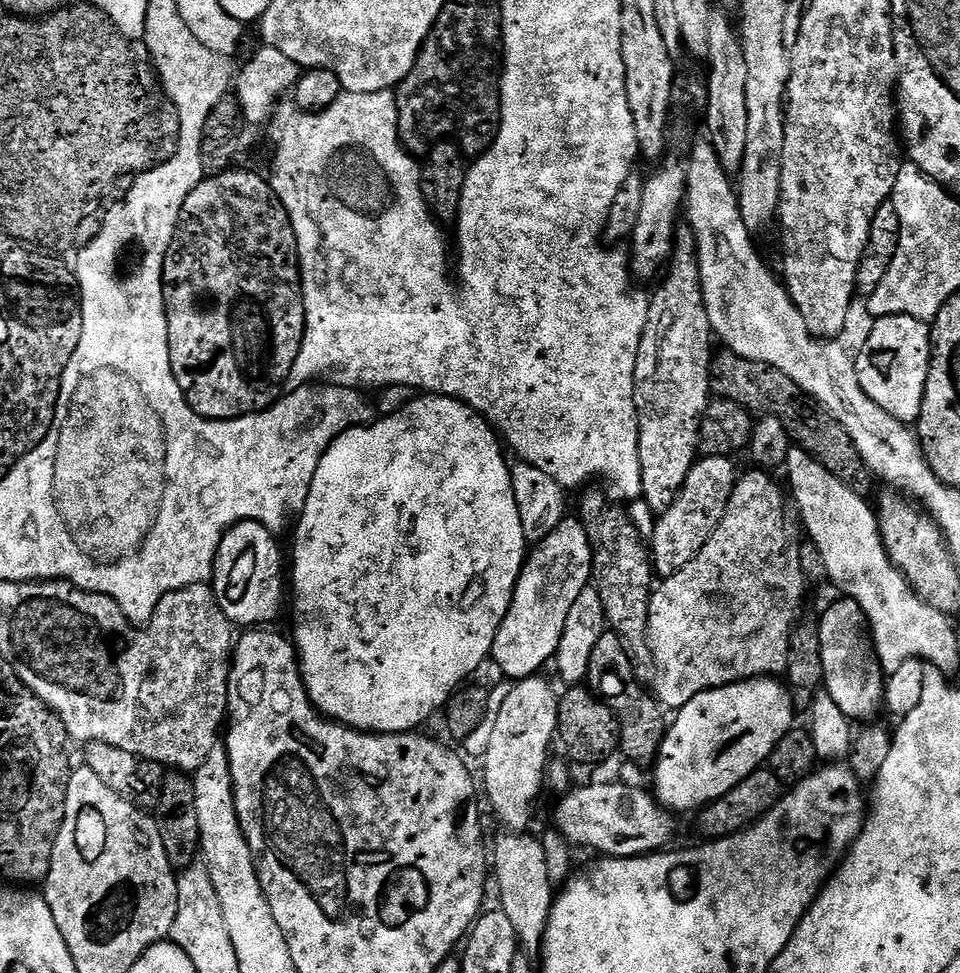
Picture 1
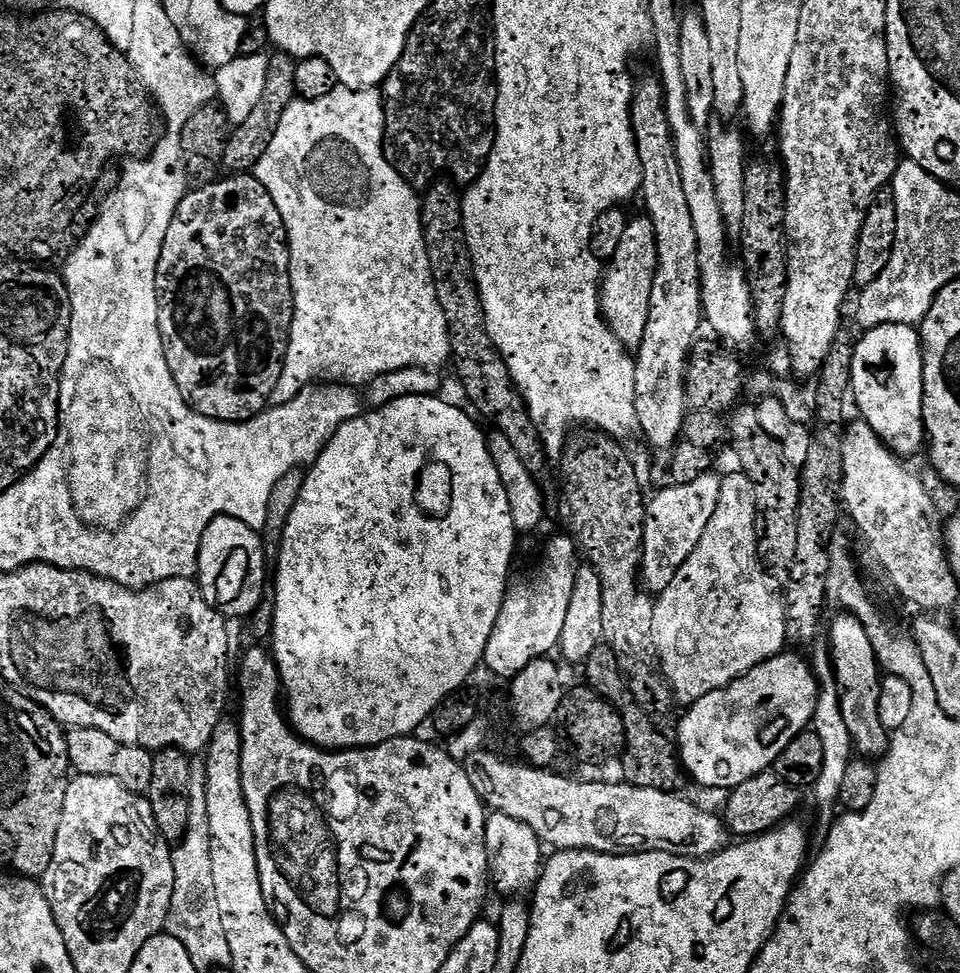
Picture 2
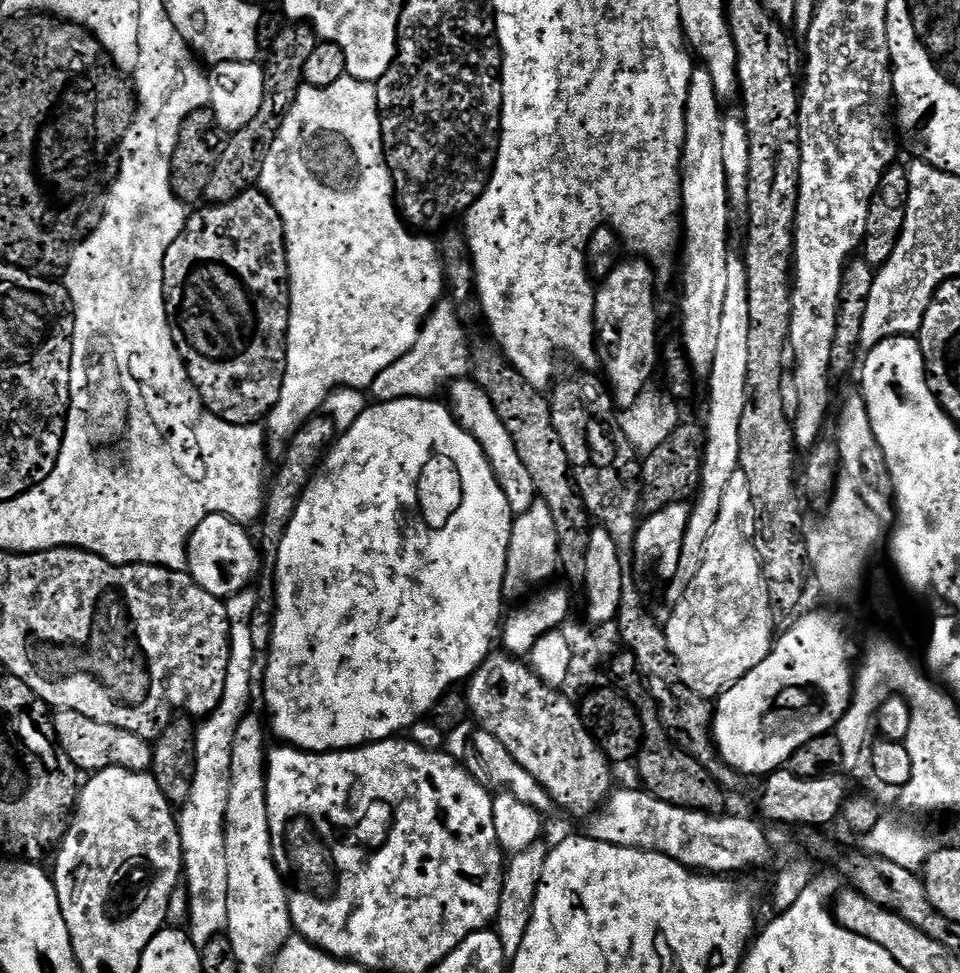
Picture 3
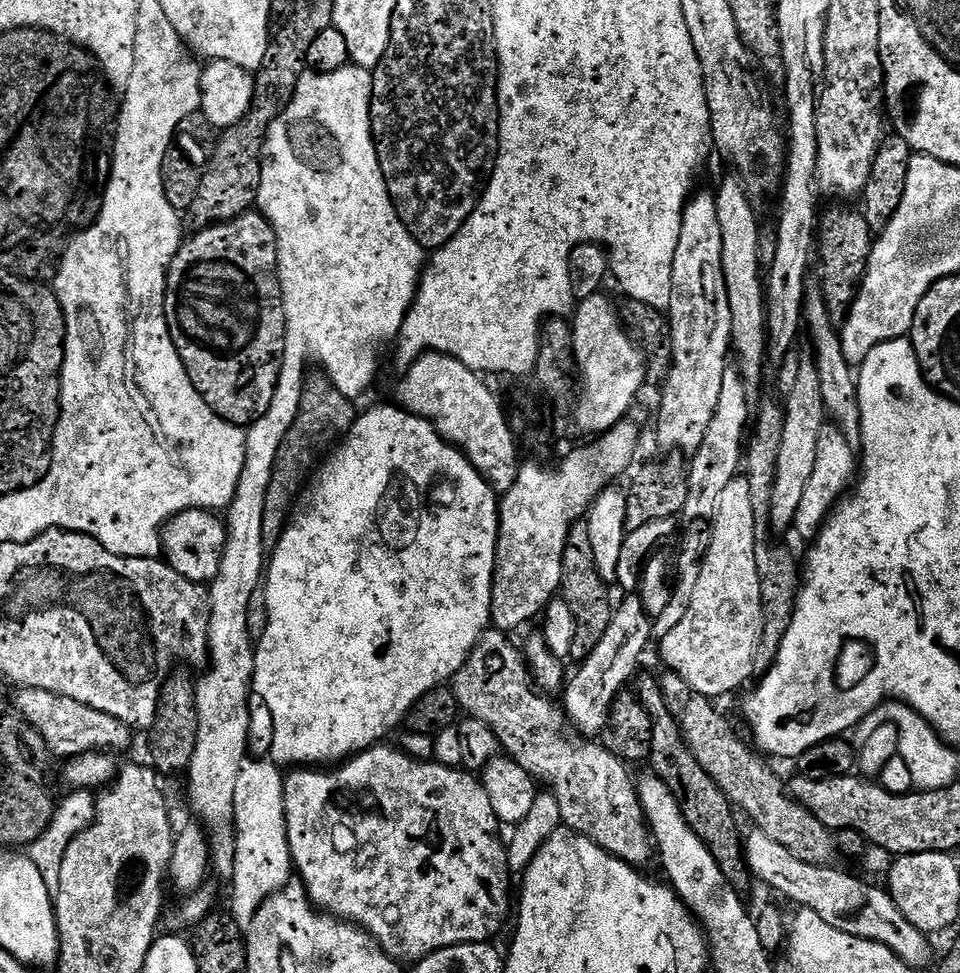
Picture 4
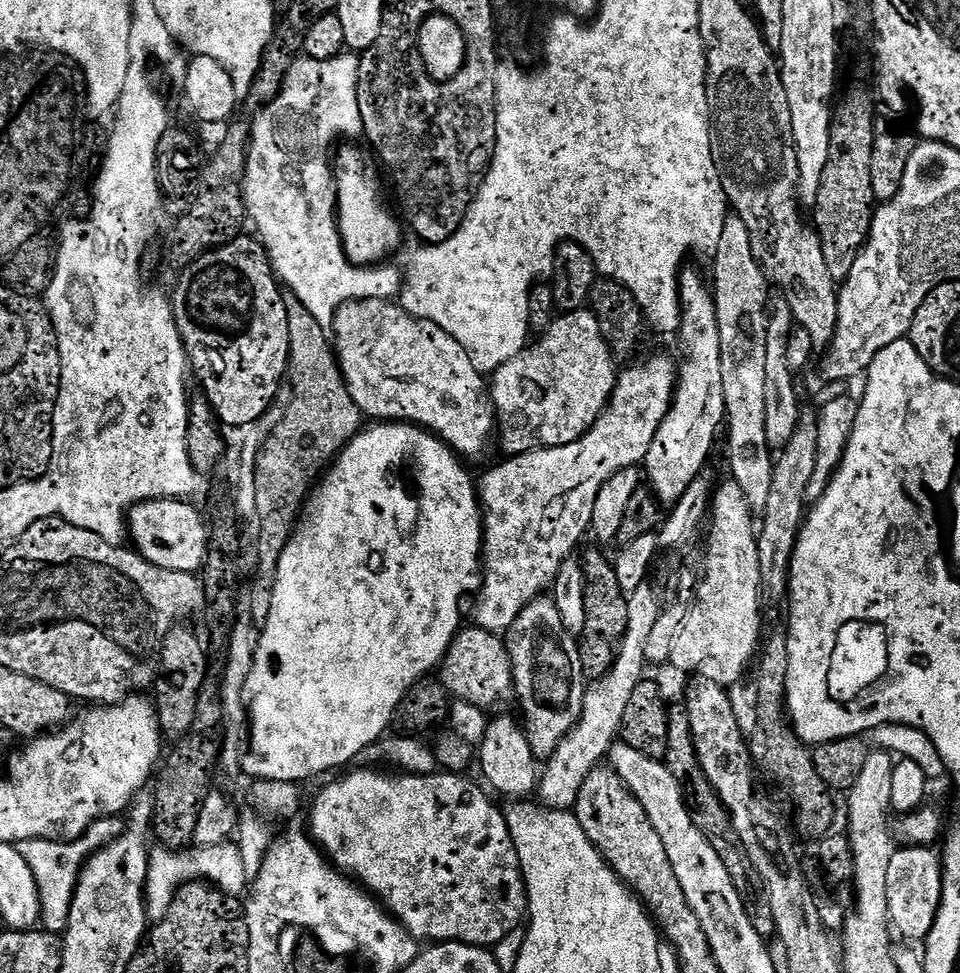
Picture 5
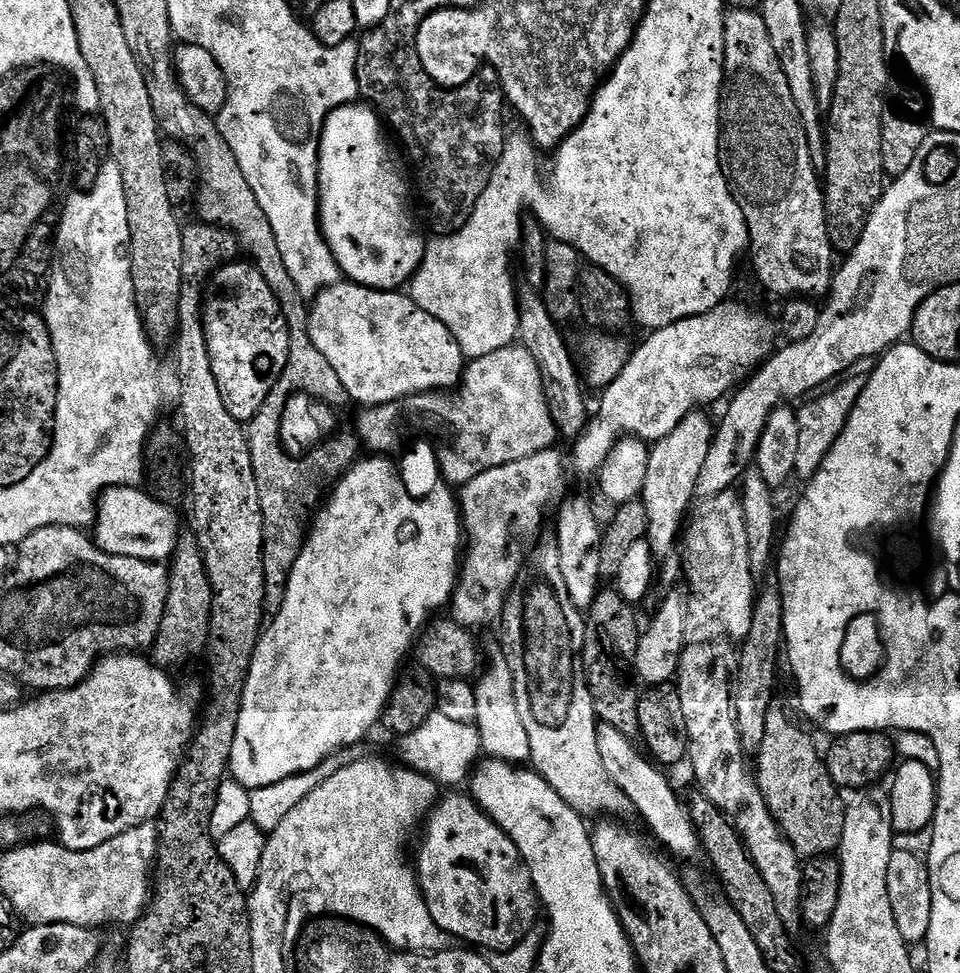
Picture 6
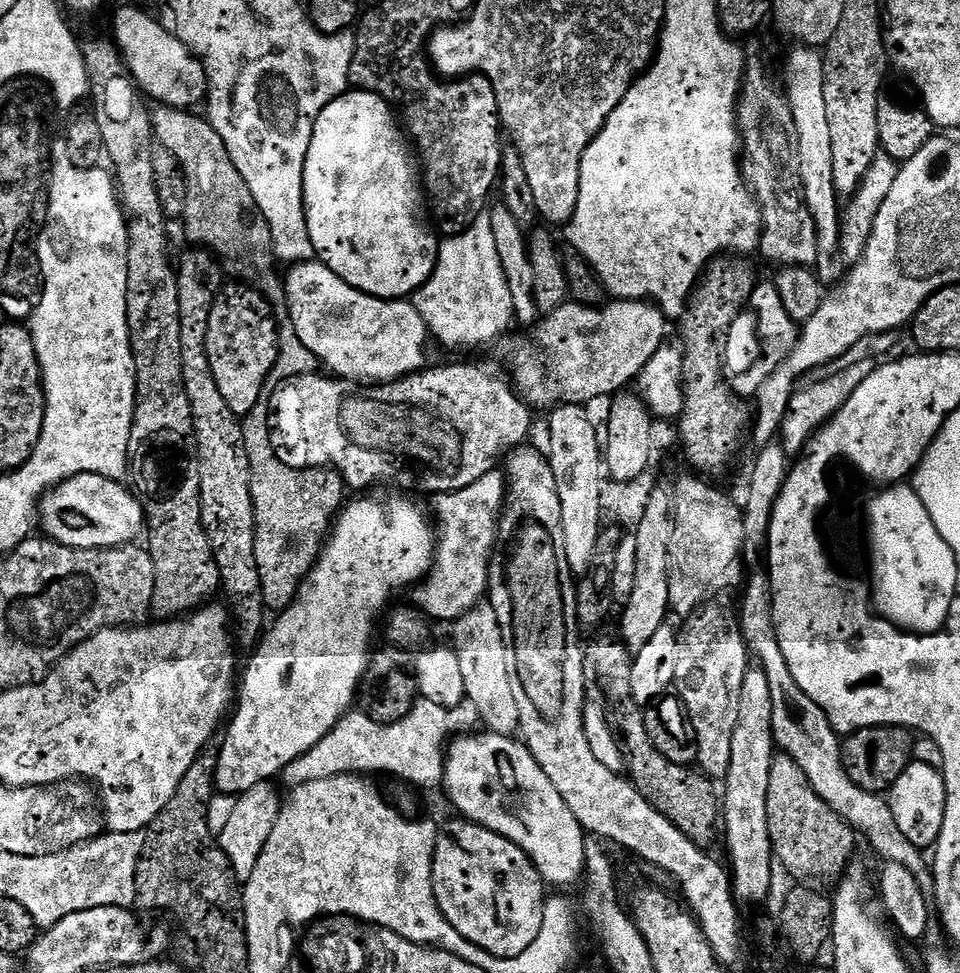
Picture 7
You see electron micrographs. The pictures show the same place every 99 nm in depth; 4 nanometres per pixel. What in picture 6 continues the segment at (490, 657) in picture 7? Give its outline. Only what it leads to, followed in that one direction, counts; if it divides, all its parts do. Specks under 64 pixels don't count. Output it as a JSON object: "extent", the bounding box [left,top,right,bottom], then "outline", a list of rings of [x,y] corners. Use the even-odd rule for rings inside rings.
{"extent":[474,654,531,766],"outline":[[[496,654],[489,664],[487,661],[486,670],[479,673],[474,687],[478,702],[475,727],[481,736],[483,755],[517,766],[531,761],[530,738],[526,734],[526,726],[522,726],[522,717],[518,714],[518,702],[514,698],[514,674],[510,674],[510,666],[504,661],[503,655]]]}

